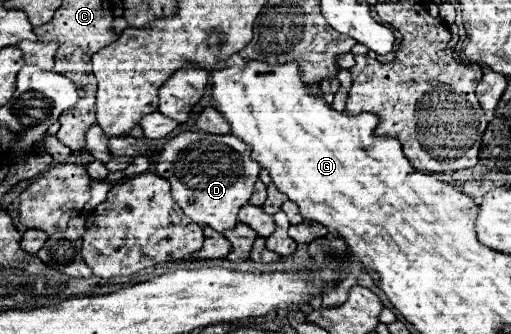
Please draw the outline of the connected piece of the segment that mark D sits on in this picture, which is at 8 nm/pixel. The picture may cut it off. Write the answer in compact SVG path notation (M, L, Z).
M184 131L168 139L164 149L158 151L156 171L160 177L170 181L172 195L176 203L182 207L186 217L190 217L194 223L200 223L202 227L208 225L222 233L232 229L238 223L240 207L246 205L254 193L254 183L258 181L260 165L250 157L250 153L252 153L252 147L248 147L248 143L244 143L242 139L236 139L234 135L210 135L200 131Z

